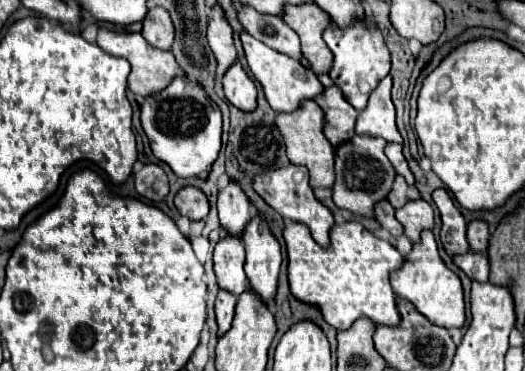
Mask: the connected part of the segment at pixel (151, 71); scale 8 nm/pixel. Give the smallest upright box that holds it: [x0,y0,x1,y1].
[96,28,178,98]

